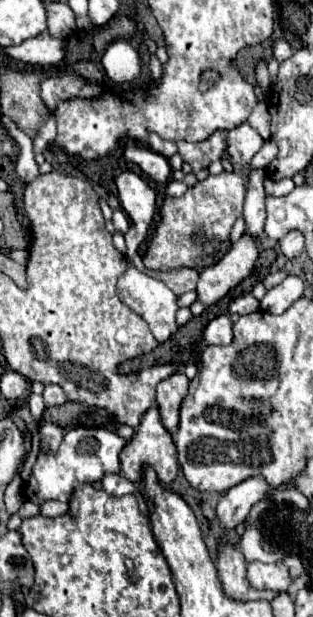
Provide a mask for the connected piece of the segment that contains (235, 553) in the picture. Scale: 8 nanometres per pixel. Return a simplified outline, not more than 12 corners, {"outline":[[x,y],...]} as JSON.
{"outline":[[218,542],[218,576],[234,600],[274,600],[254,590],[238,546]]}

